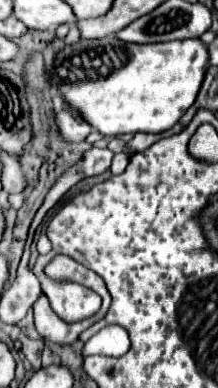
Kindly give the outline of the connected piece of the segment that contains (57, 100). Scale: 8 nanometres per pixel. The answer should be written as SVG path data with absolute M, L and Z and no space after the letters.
M54 96L52 98L54 104L54 114L56 114L56 126L58 126L58 134L64 142L82 142L88 134L90 134L90 126L78 116L78 112L74 112L64 100L62 96Z

